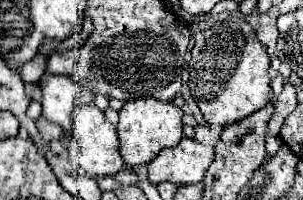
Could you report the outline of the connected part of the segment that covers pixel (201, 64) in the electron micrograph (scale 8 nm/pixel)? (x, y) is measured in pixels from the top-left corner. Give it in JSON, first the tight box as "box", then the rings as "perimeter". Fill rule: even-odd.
{"box":[190,16,272,124],"perimeter":[[[230,16],[222,22],[212,24],[208,30],[200,32],[200,36],[196,38],[196,44],[192,48],[192,60],[190,60],[190,94],[196,100],[198,108],[202,110],[202,116],[208,124],[234,124],[250,114],[254,114],[256,110],[260,110],[262,106],[266,106],[272,100],[272,88],[270,88],[270,58],[266,54],[266,48],[258,42],[254,30],[250,28],[250,24],[246,20],[242,20],[240,16]]]}

